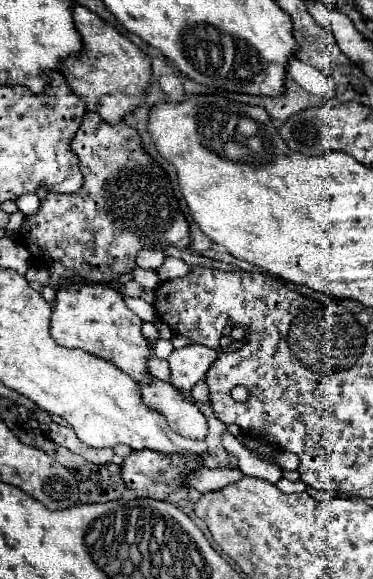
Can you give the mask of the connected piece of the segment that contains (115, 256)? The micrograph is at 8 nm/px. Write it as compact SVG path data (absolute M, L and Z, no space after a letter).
M86 112L82 126L72 140L72 150L78 154L84 174L84 186L76 194L60 194L58 198L48 192L38 212L26 216L22 224L26 242L34 246L30 248L32 260L48 268L50 286L54 290L60 288L62 278L74 276L80 276L88 282L112 282L118 276L134 270L136 254L144 248L166 250L168 246L188 248L192 244L188 220L180 210L180 202L172 190L172 184L166 178L162 166L146 154L142 140L134 128L124 122L112 126L98 114Z

